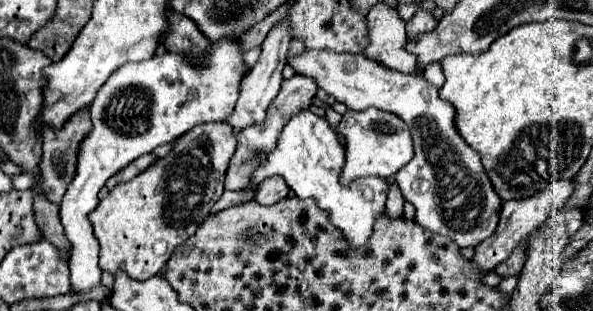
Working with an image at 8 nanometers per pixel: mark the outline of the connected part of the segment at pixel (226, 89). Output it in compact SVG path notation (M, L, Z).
M222 37L206 47L204 57L194 59L186 53L168 51L140 63L126 63L100 87L90 105L92 131L78 147L76 177L68 185L60 205L64 235L70 241L70 281L74 293L94 289L100 285L102 277L102 269L98 265L100 245L88 219L88 213L100 203L98 191L128 163L150 153L158 145L172 143L194 125L224 121L234 109L240 83L246 75L244 53L246 51L238 37Z

